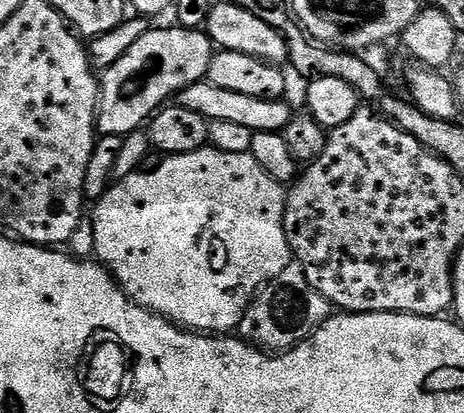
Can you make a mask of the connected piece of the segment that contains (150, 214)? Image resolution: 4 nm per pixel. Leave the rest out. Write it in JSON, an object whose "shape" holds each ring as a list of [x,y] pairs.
{"shape":[[[206,146],[195,150],[191,154],[179,154],[178,156],[165,156],[158,168],[150,172],[138,170],[132,172],[127,178],[117,180],[102,194],[101,199],[92,205],[93,229],[95,230],[95,246],[93,252],[96,259],[104,267],[113,273],[113,279],[120,284],[121,289],[129,295],[139,306],[172,320],[174,324],[194,332],[206,334],[229,334],[240,325],[253,302],[254,296],[261,291],[263,285],[270,284],[291,262],[291,253],[287,234],[285,233],[285,197],[286,189],[259,162],[255,162],[252,152],[243,154],[227,154],[223,150],[212,146]]]}

